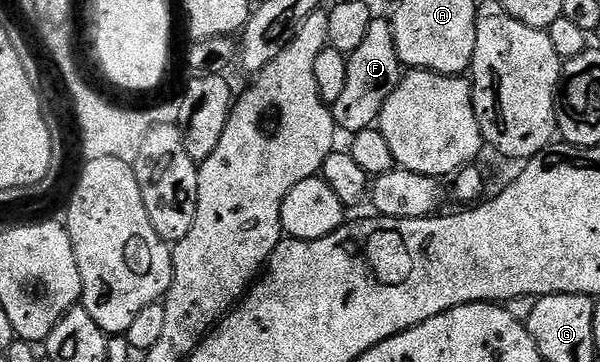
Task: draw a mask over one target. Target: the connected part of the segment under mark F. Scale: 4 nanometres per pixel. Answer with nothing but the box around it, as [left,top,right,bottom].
[331,17,402,135]

